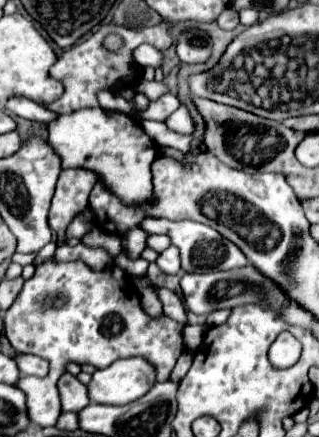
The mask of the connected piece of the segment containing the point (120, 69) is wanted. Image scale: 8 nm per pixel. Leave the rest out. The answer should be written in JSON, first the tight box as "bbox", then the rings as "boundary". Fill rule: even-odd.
{"bbox":[46,25,174,115],"boundary":[[[104,25],[90,39],[72,45],[70,49],[64,51],[62,57],[58,57],[56,65],[52,65],[52,69],[50,69],[52,77],[60,79],[64,83],[66,91],[64,91],[64,95],[58,101],[54,101],[52,105],[46,105],[46,107],[56,111],[56,113],[60,113],[60,115],[62,113],[74,113],[74,111],[78,111],[82,107],[98,107],[96,91],[100,91],[100,89],[116,89],[116,91],[122,89],[130,81],[128,79],[128,69],[130,67],[136,69],[134,81],[138,79],[138,69],[140,67],[132,61],[130,53],[132,53],[132,49],[136,49],[142,43],[150,43],[154,47],[162,47],[164,49],[164,47],[170,47],[174,43],[174,37],[170,37],[166,25],[158,25],[158,27],[150,27],[150,29],[140,29],[140,31],[130,31],[130,29],[120,27],[120,25]],[[110,33],[120,35],[122,41],[124,41],[124,45],[118,51],[108,51],[104,47],[104,39]]]}

